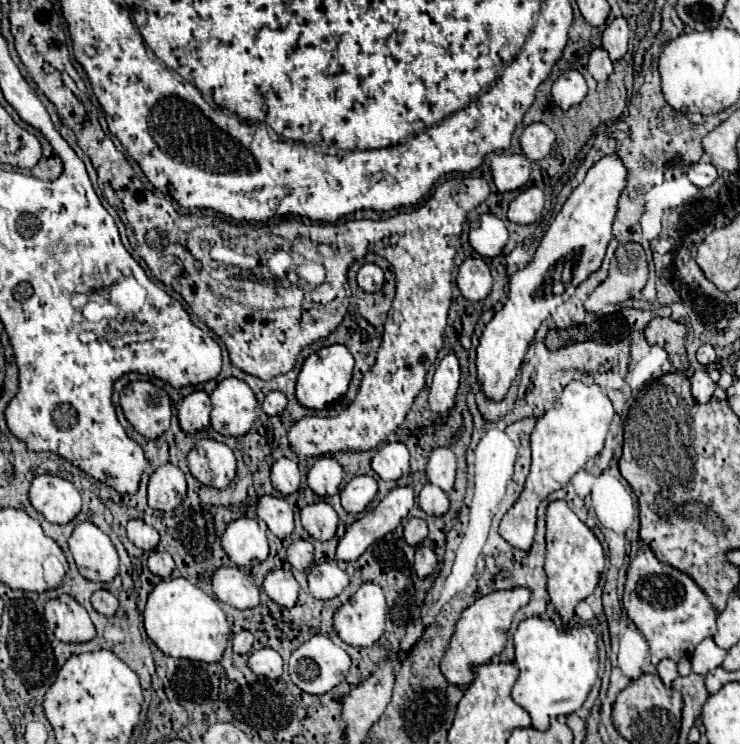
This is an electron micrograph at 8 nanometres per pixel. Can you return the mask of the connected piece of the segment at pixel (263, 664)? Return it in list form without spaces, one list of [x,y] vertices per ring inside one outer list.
[[[264,647],[264,649],[258,649],[250,655],[248,659],[248,667],[256,673],[256,675],[264,675],[264,677],[280,677],[282,675],[282,657],[270,649],[270,647]]]

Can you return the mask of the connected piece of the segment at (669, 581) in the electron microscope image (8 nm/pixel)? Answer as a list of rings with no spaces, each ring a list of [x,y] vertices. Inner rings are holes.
[[[644,547],[630,563],[622,603],[628,617],[644,633],[654,665],[662,659],[680,661],[682,657],[690,657],[700,641],[716,633],[714,621],[718,613],[710,603],[710,597],[692,581],[692,577],[658,561],[648,547]]]

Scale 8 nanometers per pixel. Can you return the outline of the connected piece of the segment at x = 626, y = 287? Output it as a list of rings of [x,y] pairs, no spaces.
[[[640,243],[618,245],[608,277],[590,293],[584,307],[594,313],[606,305],[616,305],[630,299],[632,291],[642,291],[648,281],[648,263]]]

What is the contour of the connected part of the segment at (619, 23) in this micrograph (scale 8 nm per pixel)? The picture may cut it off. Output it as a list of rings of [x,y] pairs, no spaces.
[[[616,17],[606,25],[602,33],[602,47],[608,51],[612,61],[618,61],[624,57],[628,49],[628,35],[630,35],[630,27],[624,17]]]

